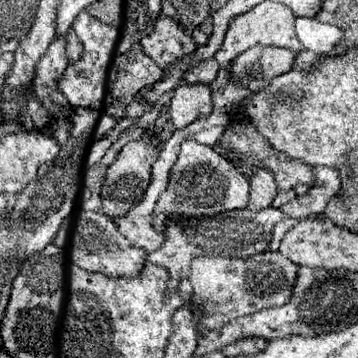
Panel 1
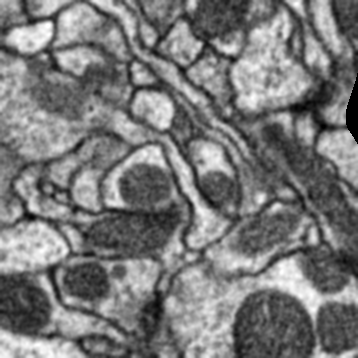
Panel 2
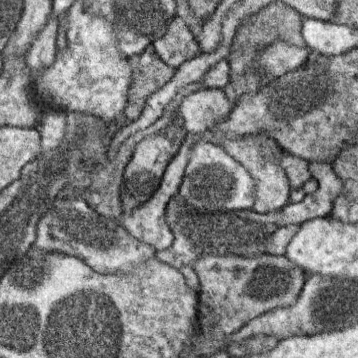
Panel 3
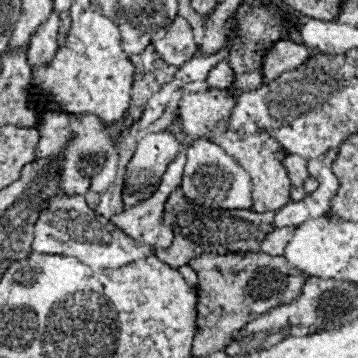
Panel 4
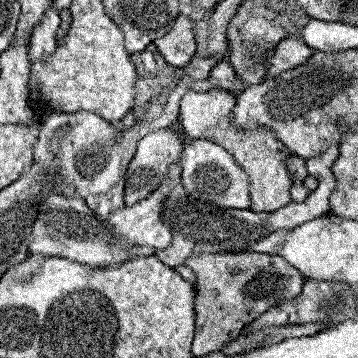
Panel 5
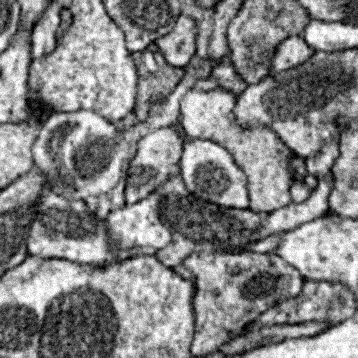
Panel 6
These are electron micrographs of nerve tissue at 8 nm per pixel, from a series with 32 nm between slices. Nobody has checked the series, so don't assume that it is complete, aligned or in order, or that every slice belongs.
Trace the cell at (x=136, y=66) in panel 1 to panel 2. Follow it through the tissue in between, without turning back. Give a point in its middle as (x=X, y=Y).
(x=208, y=74)

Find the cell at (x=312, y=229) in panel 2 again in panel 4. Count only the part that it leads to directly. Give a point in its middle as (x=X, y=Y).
(x=67, y=227)

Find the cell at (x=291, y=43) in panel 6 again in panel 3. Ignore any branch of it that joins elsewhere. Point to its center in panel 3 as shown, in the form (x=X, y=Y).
(x=278, y=58)

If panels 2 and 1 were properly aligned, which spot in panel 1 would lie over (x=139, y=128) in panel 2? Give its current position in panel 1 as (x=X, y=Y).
(x=202, y=125)

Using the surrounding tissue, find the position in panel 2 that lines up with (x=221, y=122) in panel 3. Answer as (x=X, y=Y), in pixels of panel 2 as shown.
(x=136, y=122)

